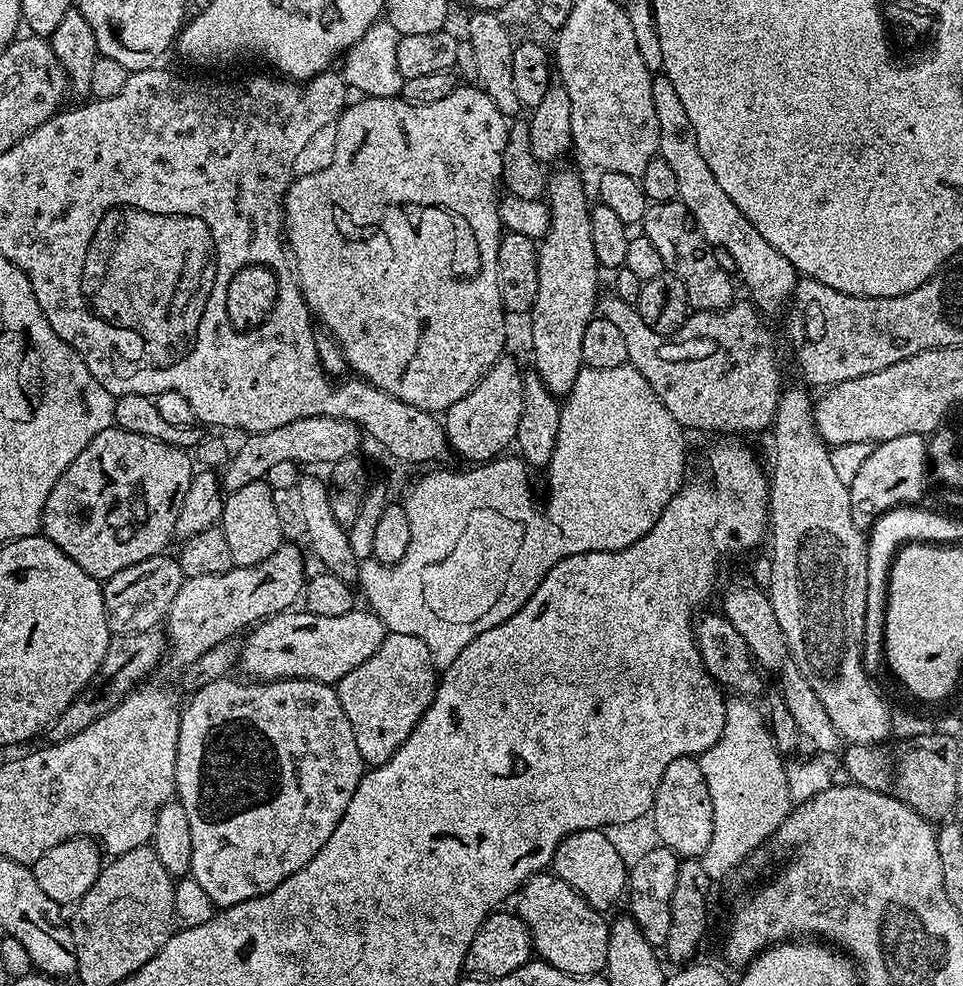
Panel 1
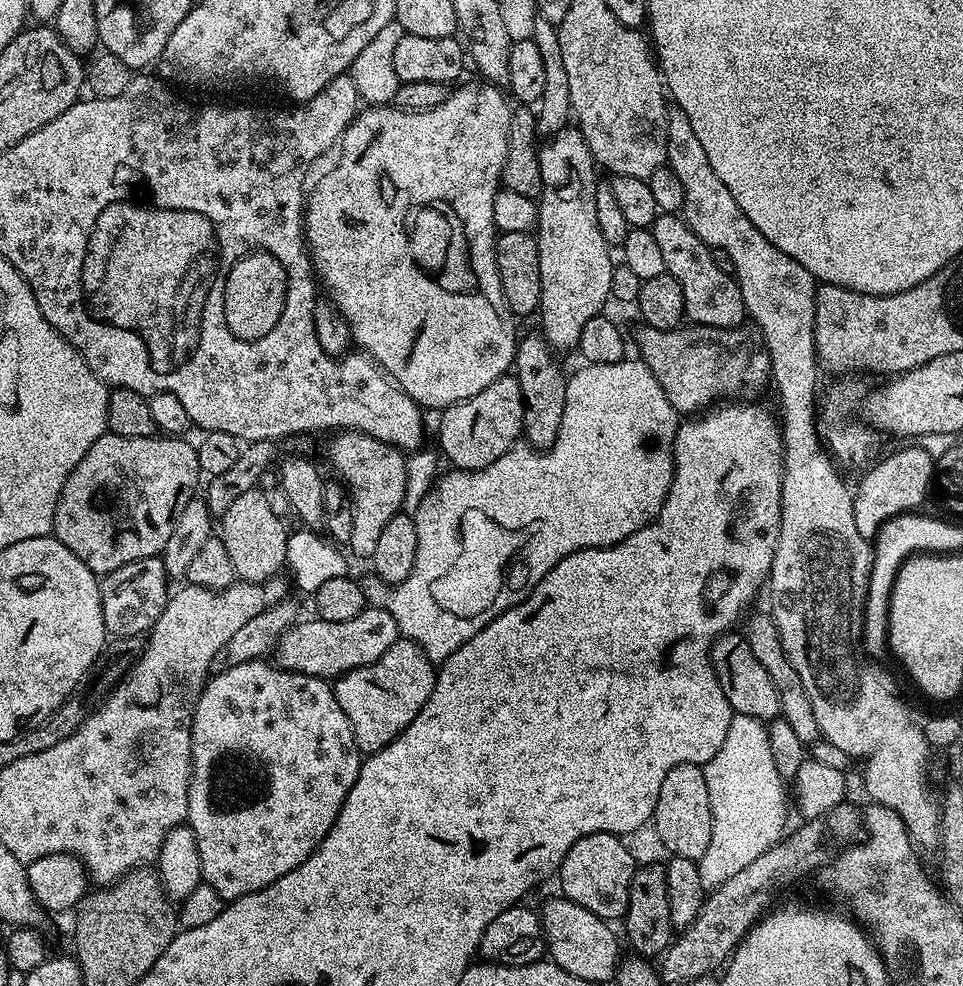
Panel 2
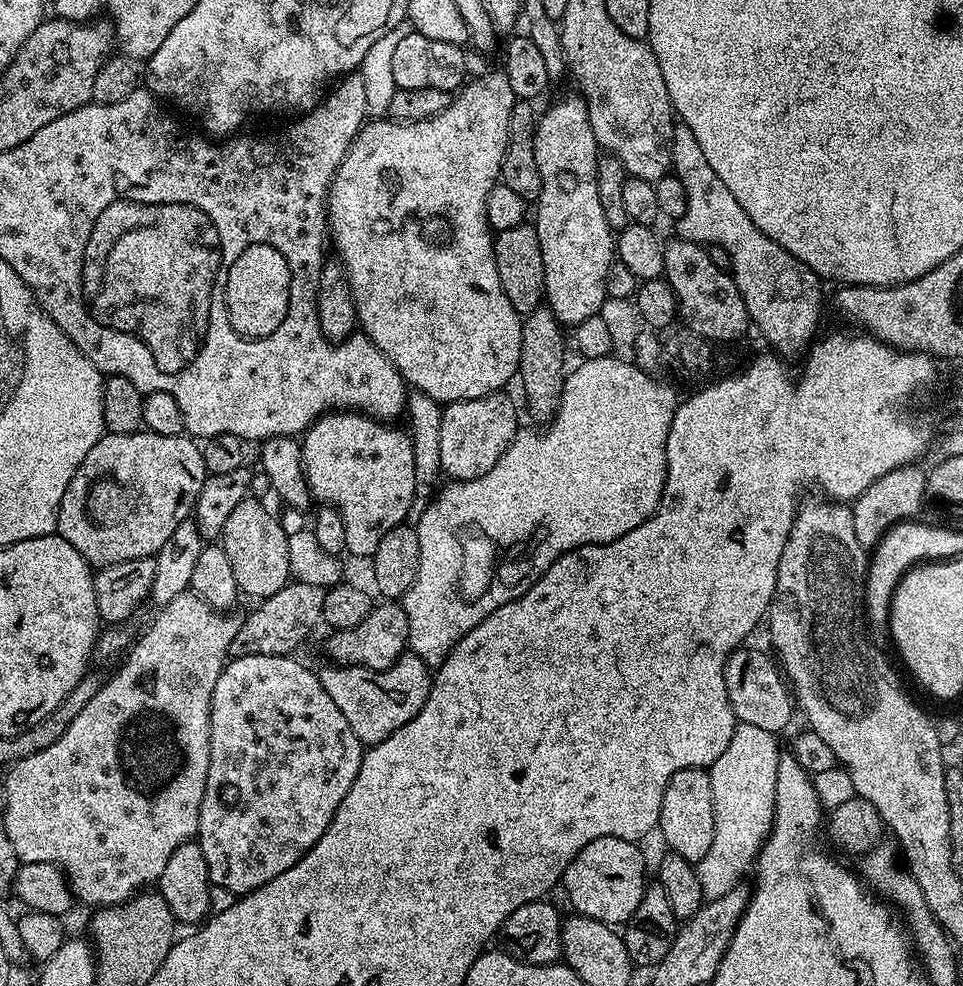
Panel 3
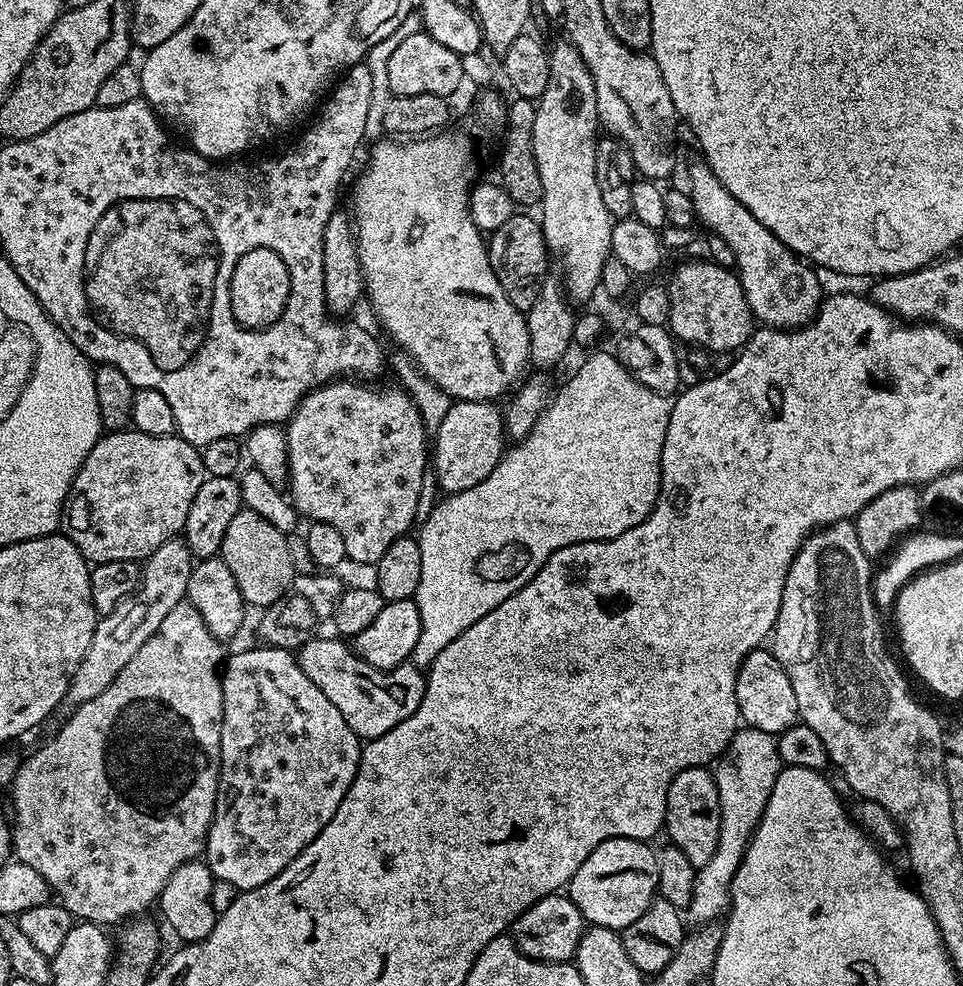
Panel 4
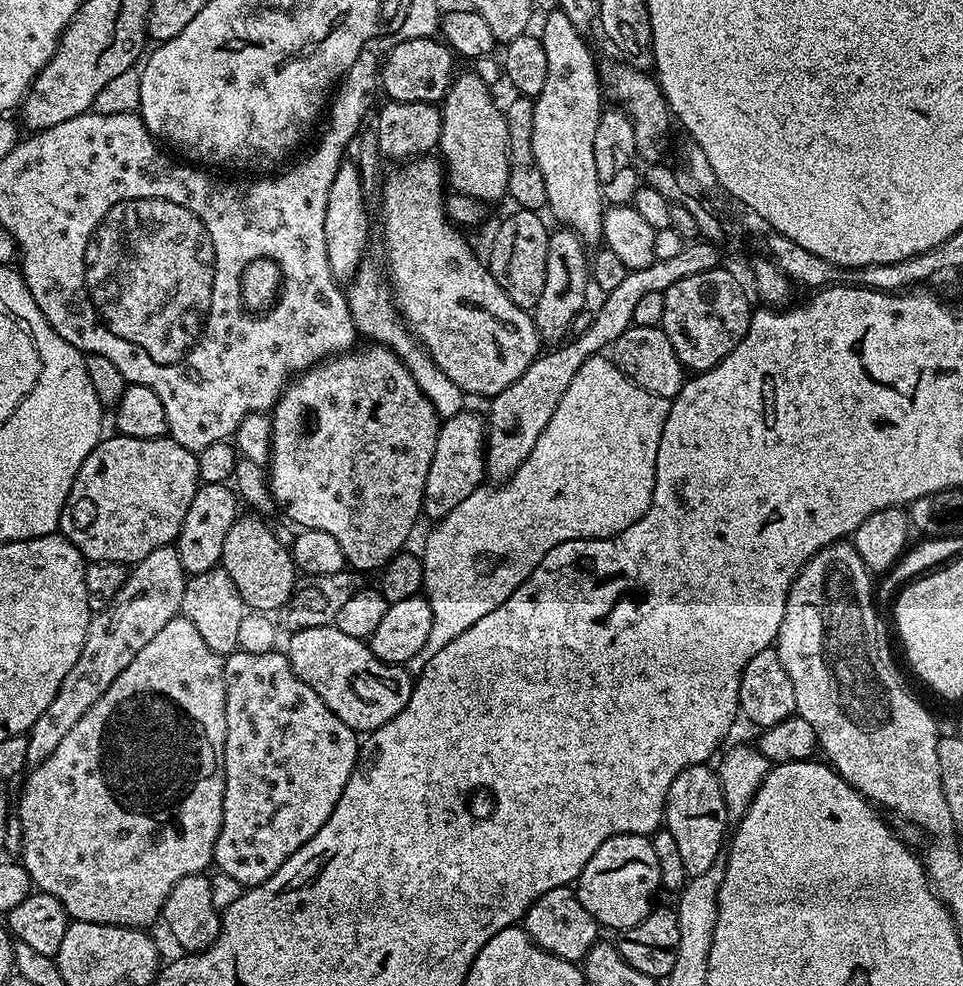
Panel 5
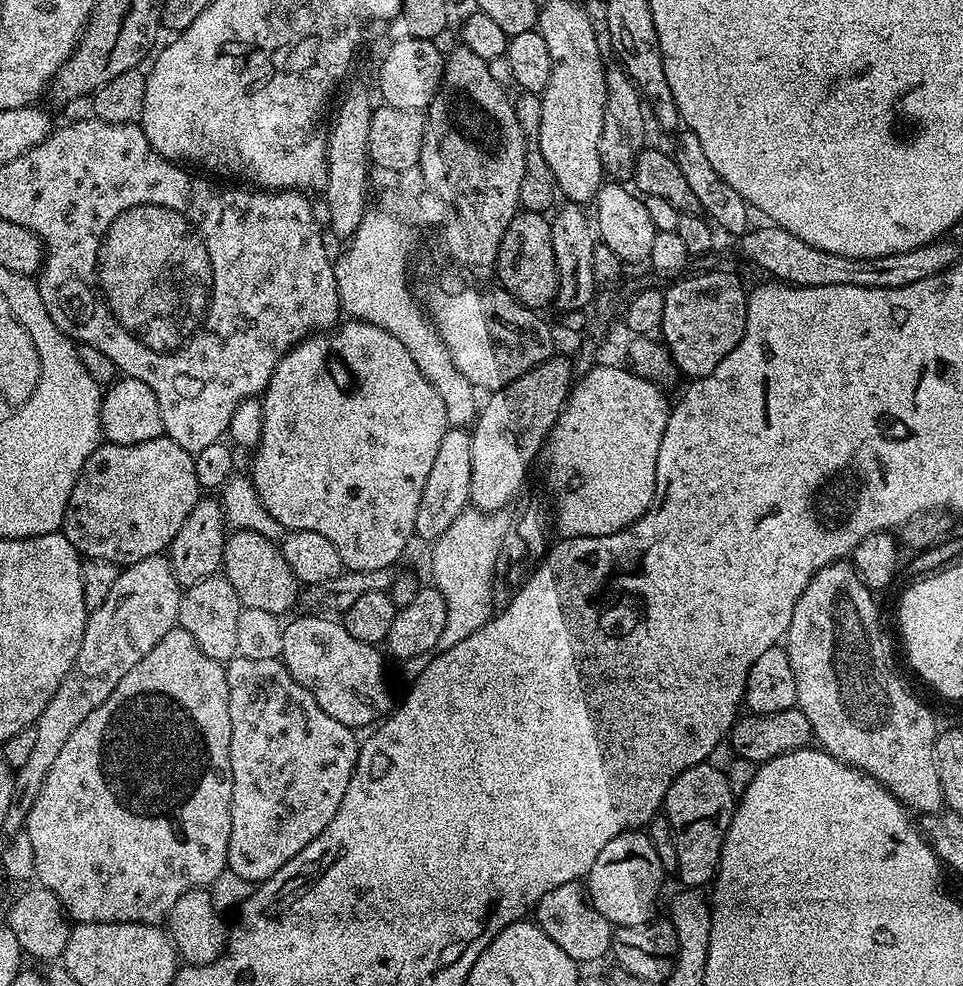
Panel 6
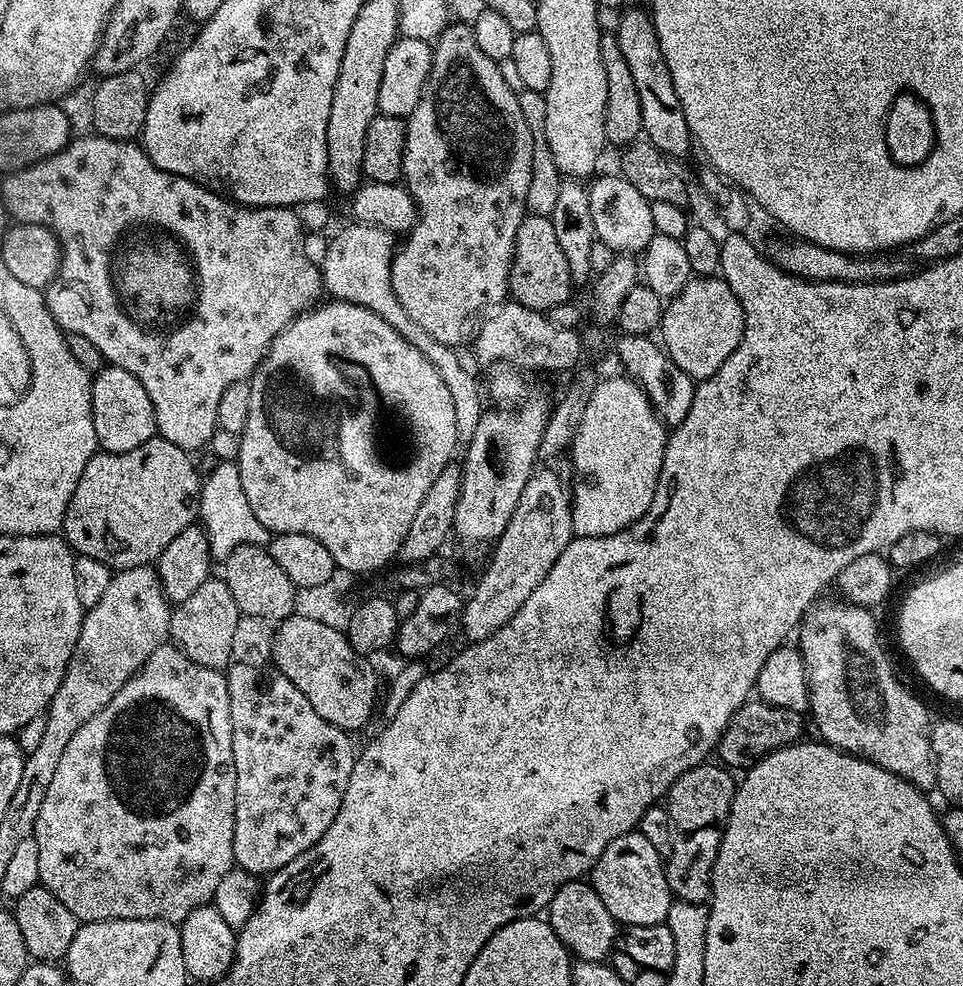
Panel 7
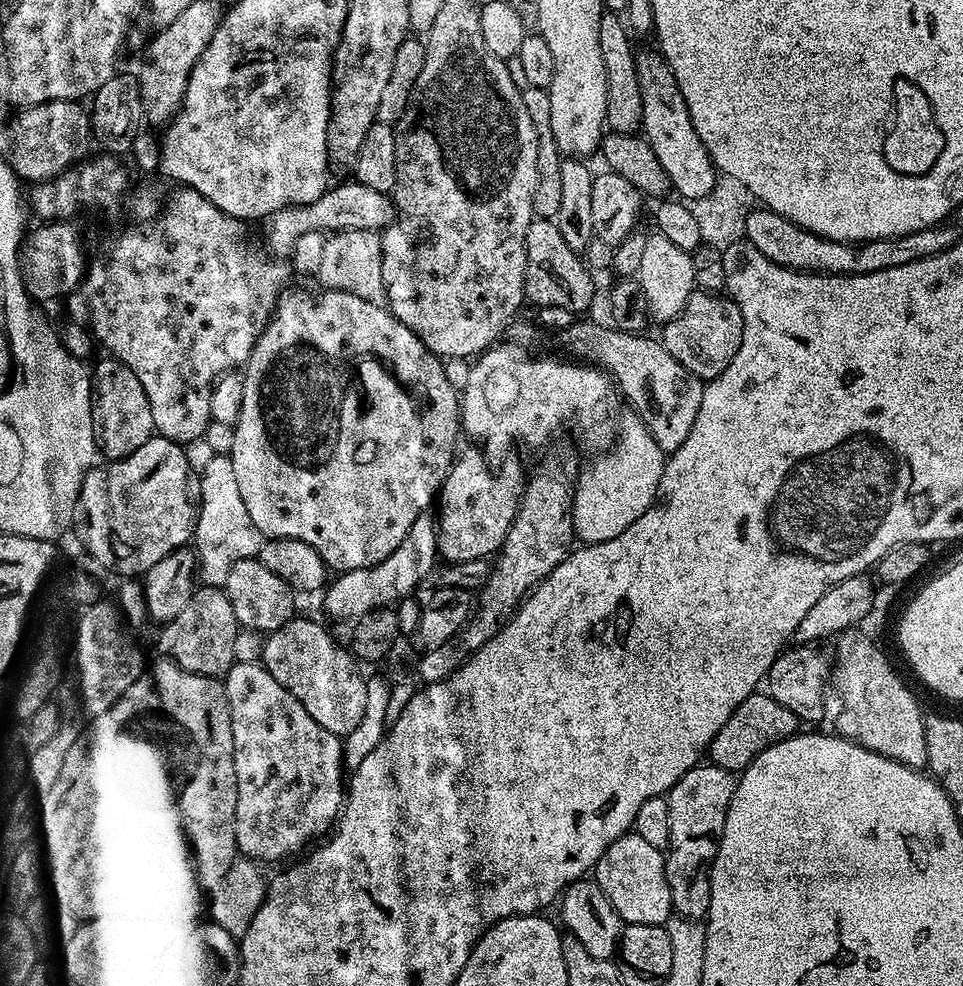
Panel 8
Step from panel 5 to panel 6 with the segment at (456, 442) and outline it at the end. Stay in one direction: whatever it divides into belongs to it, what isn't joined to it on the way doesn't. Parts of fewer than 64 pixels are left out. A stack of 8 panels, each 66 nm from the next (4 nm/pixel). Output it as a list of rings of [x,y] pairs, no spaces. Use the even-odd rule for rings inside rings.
[[[449,427],[446,438],[438,445],[438,455],[434,458],[434,466],[430,470],[430,478],[426,478],[426,486],[422,486],[422,502],[418,502],[418,518],[415,535],[427,542],[435,542],[439,536],[446,534],[450,522],[458,518],[469,507],[470,494],[470,446],[472,433],[467,427]]]

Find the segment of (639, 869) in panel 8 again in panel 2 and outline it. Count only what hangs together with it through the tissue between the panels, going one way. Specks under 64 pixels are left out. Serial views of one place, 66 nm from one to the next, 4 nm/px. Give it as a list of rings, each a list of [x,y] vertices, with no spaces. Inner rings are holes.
[[[595,832],[578,838],[570,846],[566,858],[562,858],[558,869],[559,891],[578,906],[586,906],[590,914],[609,922],[616,922],[628,909],[632,879],[638,860],[614,832]]]

